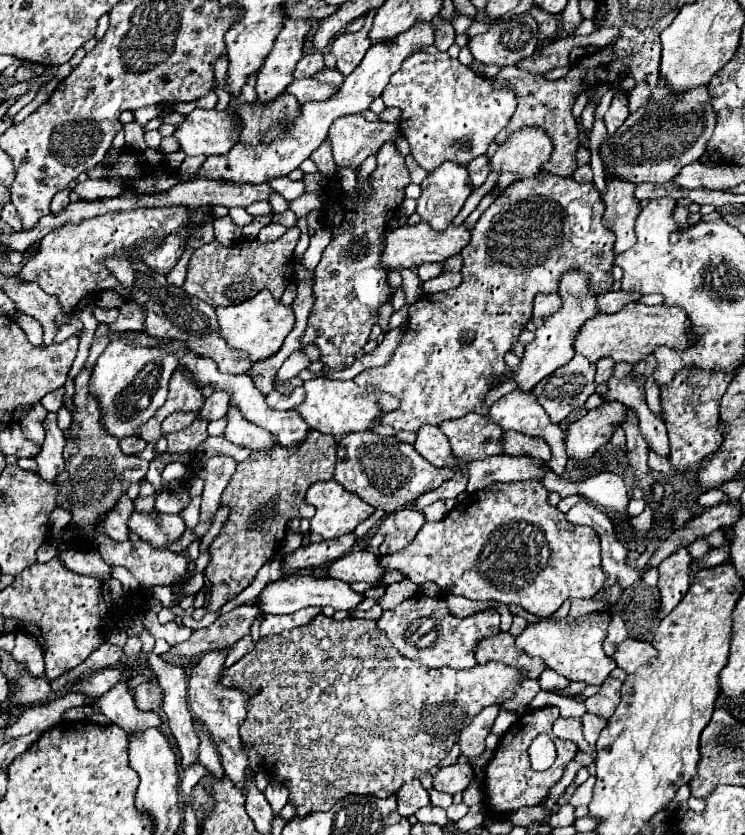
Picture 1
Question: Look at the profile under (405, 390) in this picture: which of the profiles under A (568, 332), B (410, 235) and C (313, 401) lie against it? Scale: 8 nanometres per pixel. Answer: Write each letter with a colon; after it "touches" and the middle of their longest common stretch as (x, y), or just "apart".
A: touches (585, 276)
B: touches (467, 243)
C: touches (381, 392)

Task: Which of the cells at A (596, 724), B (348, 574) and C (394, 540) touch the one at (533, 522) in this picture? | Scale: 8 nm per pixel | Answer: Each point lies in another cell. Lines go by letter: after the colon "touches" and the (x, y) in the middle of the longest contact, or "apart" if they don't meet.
A: apart
B: touches (382, 564)
C: touches (407, 545)

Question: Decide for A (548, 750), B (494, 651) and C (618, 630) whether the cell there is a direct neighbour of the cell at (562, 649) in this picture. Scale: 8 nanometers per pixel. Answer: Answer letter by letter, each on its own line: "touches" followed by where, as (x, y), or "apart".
A: apart
B: touches (526, 652)
C: touches (604, 638)

